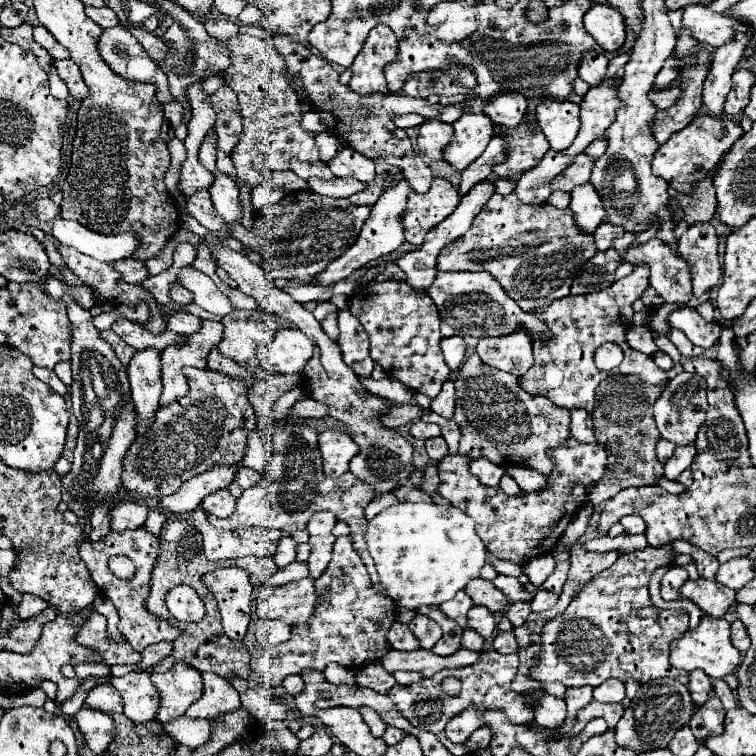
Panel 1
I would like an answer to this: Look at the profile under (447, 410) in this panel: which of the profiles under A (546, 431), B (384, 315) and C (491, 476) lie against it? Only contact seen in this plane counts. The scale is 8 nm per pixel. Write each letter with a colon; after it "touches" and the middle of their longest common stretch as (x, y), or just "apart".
A: touches (455, 396)
B: touches (441, 387)
C: apart

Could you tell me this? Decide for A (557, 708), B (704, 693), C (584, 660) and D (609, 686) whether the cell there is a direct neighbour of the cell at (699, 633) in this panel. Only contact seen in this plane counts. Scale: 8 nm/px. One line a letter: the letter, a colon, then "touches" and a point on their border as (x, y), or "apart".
A: apart
B: touches (703, 671)
C: touches (670, 655)
D: apart

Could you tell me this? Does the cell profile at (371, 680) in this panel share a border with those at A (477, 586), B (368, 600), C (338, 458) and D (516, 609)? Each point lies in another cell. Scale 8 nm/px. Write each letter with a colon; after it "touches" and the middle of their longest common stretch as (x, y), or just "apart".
A: apart
B: touches (367, 661)
C: apart
D: apart

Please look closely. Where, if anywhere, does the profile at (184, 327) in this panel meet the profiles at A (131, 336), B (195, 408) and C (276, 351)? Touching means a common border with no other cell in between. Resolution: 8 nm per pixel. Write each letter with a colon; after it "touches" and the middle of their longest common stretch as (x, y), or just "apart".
A: touches (177, 332)
B: apart
C: apart

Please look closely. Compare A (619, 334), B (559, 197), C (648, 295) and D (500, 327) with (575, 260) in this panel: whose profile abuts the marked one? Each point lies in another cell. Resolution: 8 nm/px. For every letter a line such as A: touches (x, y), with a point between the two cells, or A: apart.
A: touches (553, 300)
B: touches (555, 205)
C: apart
D: touches (496, 282)

